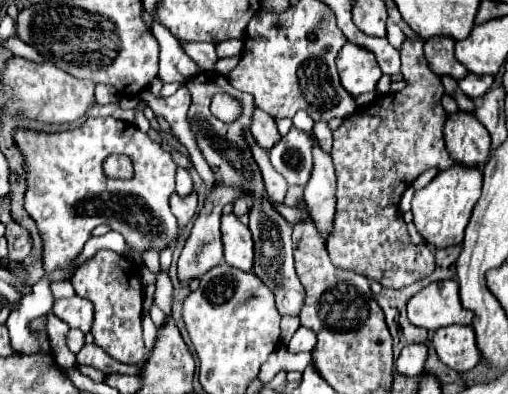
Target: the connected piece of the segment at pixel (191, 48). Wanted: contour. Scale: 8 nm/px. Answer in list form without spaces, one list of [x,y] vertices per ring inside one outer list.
[[[182,42],[182,50],[200,64],[202,70],[214,70],[214,64],[218,61],[215,45],[210,42]]]

